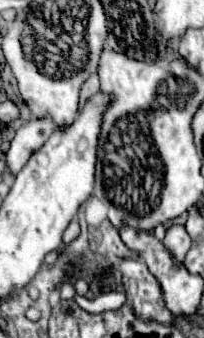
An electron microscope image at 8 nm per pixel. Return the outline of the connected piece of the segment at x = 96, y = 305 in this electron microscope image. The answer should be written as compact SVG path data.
M111 291L111 293L103 293L97 299L89 301L85 297L75 297L75 303L79 307L83 307L89 313L103 313L103 311L115 311L121 309L125 305L125 295L121 291Z

